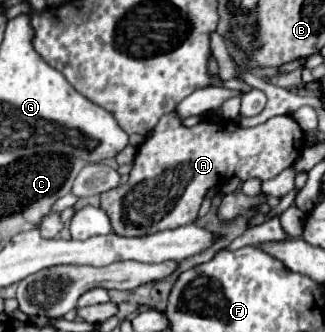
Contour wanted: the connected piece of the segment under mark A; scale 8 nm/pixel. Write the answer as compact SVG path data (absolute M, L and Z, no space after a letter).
M169 113L159 119L157 127L137 147L129 181L101 193L101 209L105 209L105 213L109 215L113 231L123 237L141 237L165 229L175 229L197 219L197 211L209 189L225 185L225 181L231 177L239 177L241 181L247 181L251 177L257 177L261 181L271 179L283 169L291 167L295 163L295 157L301 155L301 149L303 131L293 115L277 115L257 127L245 129L235 121L201 121L195 127L185 127L183 119L177 119L177 115Z

